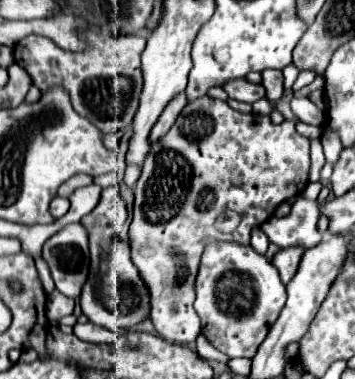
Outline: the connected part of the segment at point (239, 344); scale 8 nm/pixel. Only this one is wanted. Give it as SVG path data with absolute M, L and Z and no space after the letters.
M236 242L206 246L196 278L194 308L202 320L202 334L216 350L230 358L252 358L284 308L284 302L286 286L278 278L278 270L262 254L254 252L252 246L240 246Z

